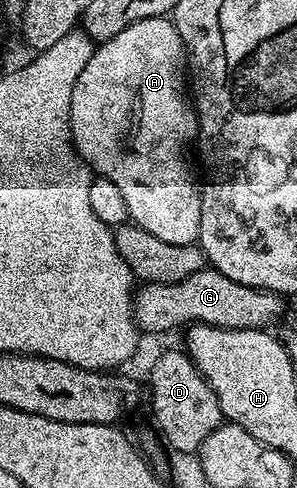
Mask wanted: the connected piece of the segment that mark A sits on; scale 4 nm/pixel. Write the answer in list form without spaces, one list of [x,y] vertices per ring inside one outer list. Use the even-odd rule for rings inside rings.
[[[167,16],[145,18],[141,22],[133,22],[121,34],[102,41],[89,58],[85,70],[81,70],[81,78],[77,78],[77,86],[73,90],[71,99],[71,139],[75,141],[75,148],[84,162],[91,167],[92,173],[104,176],[113,186],[118,186],[125,198],[125,206],[129,206],[129,217],[135,224],[142,227],[149,234],[161,238],[164,242],[177,244],[195,244],[199,238],[201,226],[201,188],[195,184],[193,164],[193,145],[199,134],[199,120],[195,116],[195,105],[189,95],[189,80],[185,75],[185,49],[181,38],[177,34],[174,23]]]

